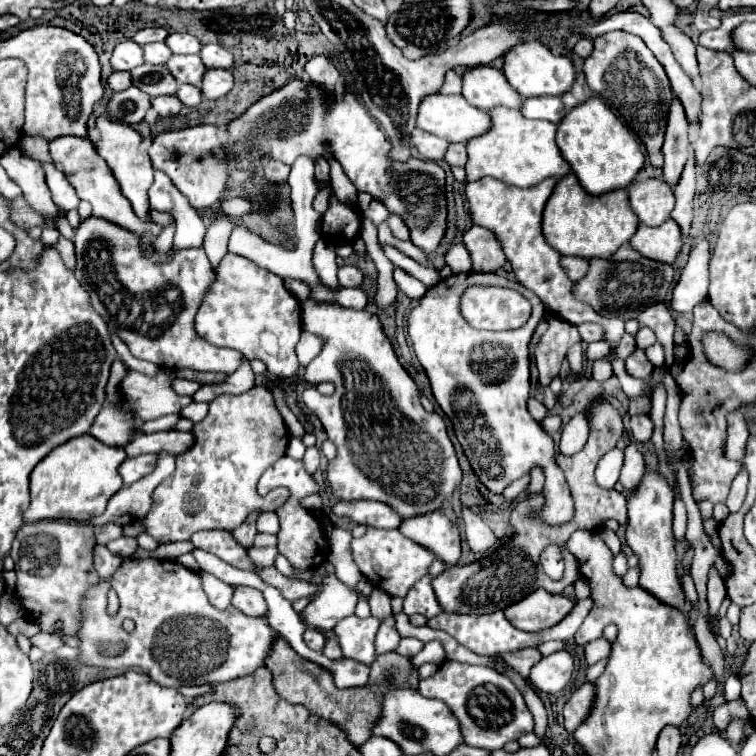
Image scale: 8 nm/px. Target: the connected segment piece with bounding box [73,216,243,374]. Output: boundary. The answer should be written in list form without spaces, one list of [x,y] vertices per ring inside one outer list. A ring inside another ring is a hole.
[[[89,216],[81,220],[81,224],[75,228],[75,252],[77,252],[77,268],[75,276],[87,288],[91,294],[93,308],[107,320],[109,328],[129,346],[131,354],[139,360],[153,362],[161,368],[169,370],[181,370],[181,368],[193,368],[199,372],[225,372],[233,374],[243,354],[229,348],[217,348],[213,344],[207,344],[207,340],[199,338],[193,326],[195,314],[199,310],[203,292],[207,292],[207,284],[215,280],[215,270],[211,268],[205,250],[203,248],[187,248],[187,250],[169,250],[169,252],[149,252],[143,256],[143,250],[139,246],[139,236],[125,230],[119,224],[113,224],[105,218]]]

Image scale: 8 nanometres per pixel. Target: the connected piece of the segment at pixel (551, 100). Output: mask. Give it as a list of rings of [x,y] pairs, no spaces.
[[[543,96],[543,100],[525,100],[521,114],[535,120],[549,120],[559,124],[563,116],[567,114],[567,108],[563,106],[561,98],[557,96]]]

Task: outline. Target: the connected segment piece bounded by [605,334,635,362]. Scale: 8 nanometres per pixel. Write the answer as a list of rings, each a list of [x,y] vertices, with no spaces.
[[[625,334],[625,336],[621,338],[619,346],[617,346],[609,356],[605,356],[605,360],[611,362],[611,356],[613,356],[613,358],[621,358],[621,360],[625,360],[633,350],[635,350],[635,338],[633,338],[631,334]]]

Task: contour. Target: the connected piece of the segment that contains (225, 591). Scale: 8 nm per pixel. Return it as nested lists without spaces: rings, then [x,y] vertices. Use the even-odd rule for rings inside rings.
[[[201,572],[201,578],[203,578],[203,588],[205,588],[211,604],[215,604],[215,608],[219,608],[219,610],[225,610],[231,604],[235,586],[229,586],[207,572]]]

